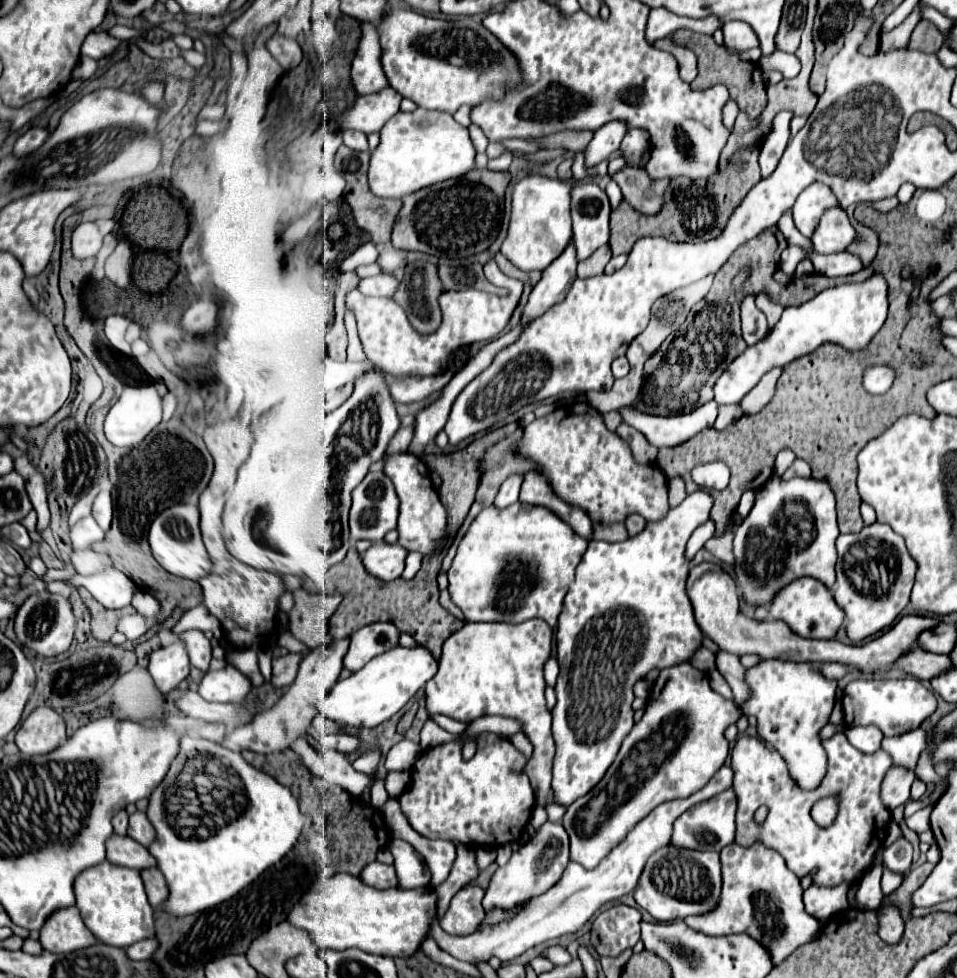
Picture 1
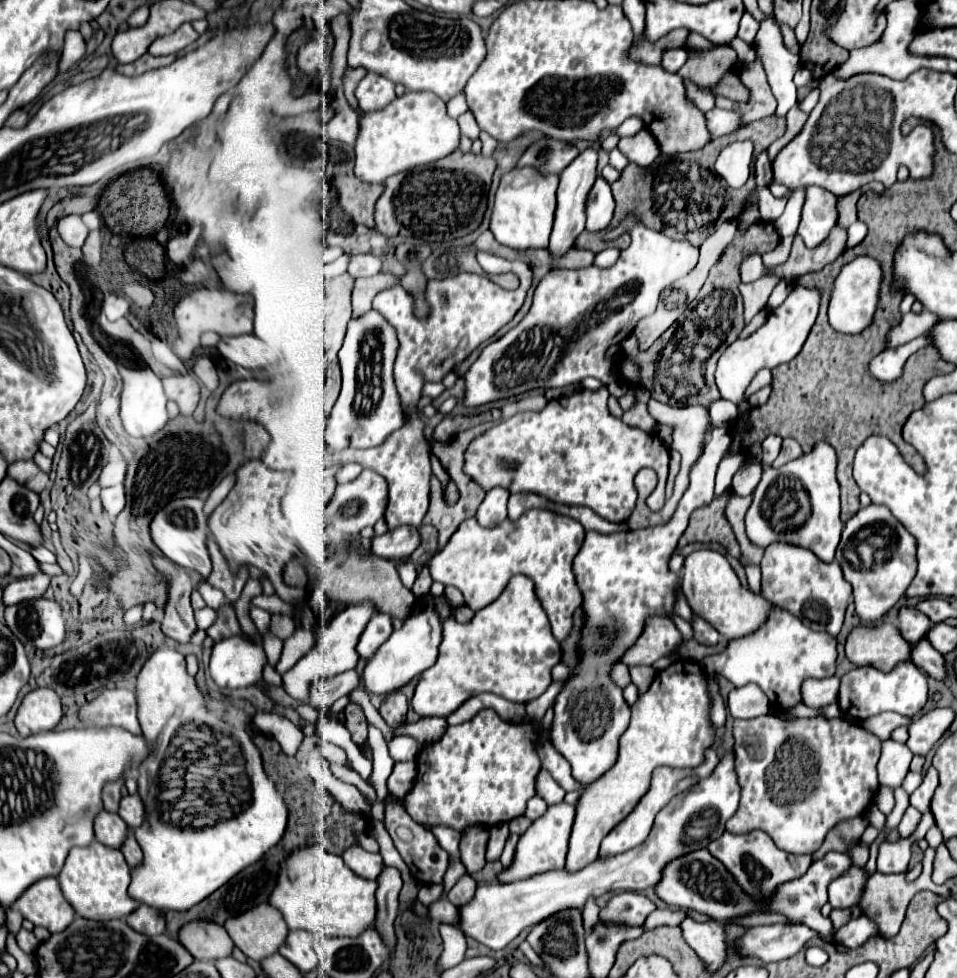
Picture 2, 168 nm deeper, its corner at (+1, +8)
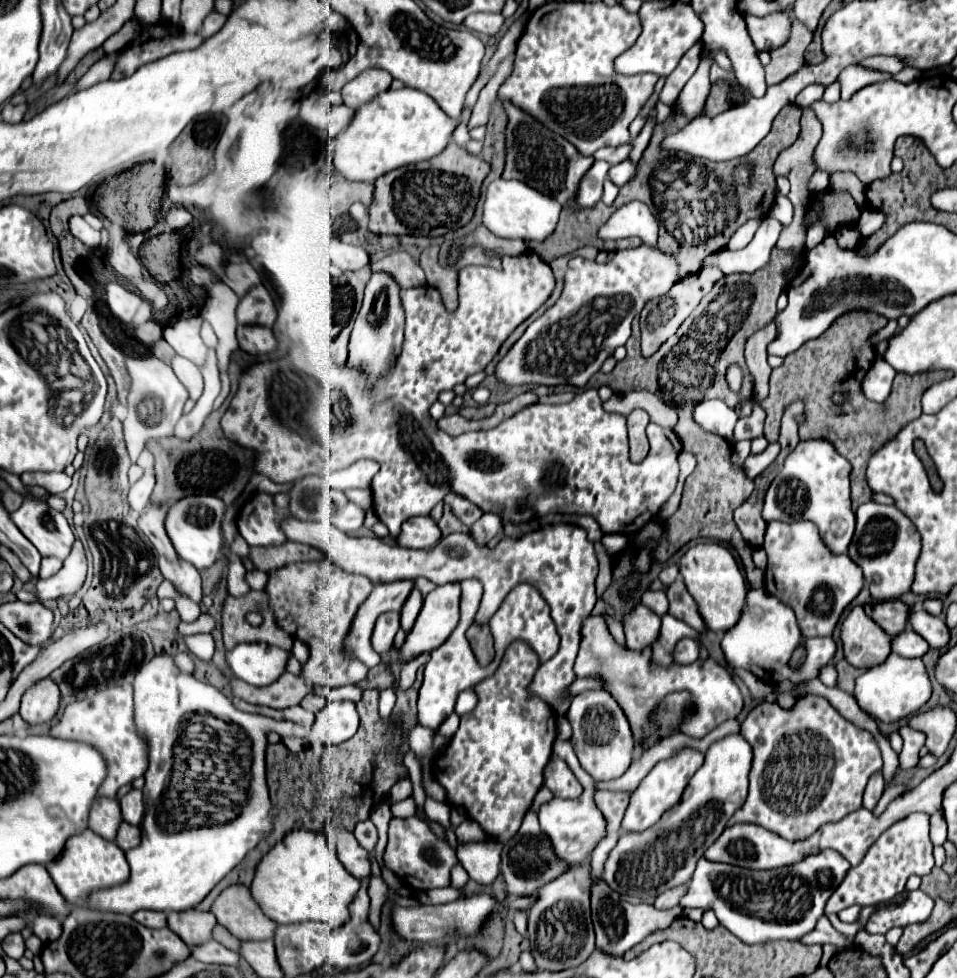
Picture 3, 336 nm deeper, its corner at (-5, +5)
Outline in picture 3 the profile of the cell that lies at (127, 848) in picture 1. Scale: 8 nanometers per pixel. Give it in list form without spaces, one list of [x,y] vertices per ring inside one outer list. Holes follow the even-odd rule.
[[[97,797],[93,803],[93,809],[89,813],[89,829],[101,835],[107,841],[115,841],[117,829],[123,823],[119,801],[117,799],[107,799],[107,797]]]

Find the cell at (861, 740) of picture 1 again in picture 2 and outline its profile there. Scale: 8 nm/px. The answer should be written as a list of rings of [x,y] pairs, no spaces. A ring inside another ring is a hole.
[[[883,712],[877,714],[875,718],[867,718],[865,722],[861,722],[861,726],[865,726],[867,730],[871,730],[881,741],[889,739],[892,731],[897,727],[908,725],[910,719],[895,712]]]

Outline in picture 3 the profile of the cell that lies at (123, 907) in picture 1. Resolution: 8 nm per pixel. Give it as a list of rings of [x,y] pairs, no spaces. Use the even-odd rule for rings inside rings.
[[[89,829],[77,837],[71,837],[61,853],[61,859],[49,863],[47,871],[51,873],[57,889],[67,899],[67,903],[73,903],[77,907],[89,907],[89,895],[93,891],[123,885],[129,881],[129,875],[131,875],[127,857],[117,847],[117,843],[105,841],[103,837],[99,837]]]

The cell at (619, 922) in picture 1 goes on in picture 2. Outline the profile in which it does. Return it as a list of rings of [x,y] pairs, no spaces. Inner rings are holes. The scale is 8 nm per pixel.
[[[621,892],[609,900],[609,904],[601,910],[599,920],[603,922],[621,922],[631,926],[641,926],[645,918],[655,910],[657,906],[639,892]]]

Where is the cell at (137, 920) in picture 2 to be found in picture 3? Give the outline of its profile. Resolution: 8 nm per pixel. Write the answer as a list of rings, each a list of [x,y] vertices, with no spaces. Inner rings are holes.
[[[137,911],[131,915],[137,923],[149,927],[149,929],[163,929],[167,927],[167,913],[159,911]]]

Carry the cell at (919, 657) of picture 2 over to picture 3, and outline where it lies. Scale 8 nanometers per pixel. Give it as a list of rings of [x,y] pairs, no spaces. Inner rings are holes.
[[[909,629],[893,639],[891,649],[893,649],[893,653],[897,653],[901,657],[915,659],[915,657],[923,657],[929,651],[929,643],[919,633],[913,633],[913,629]]]

